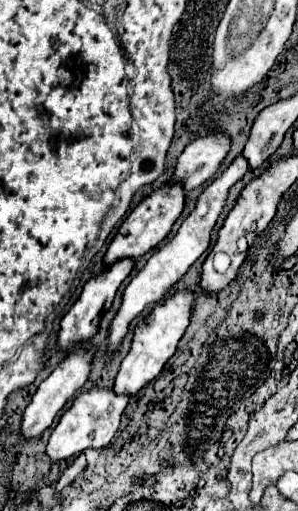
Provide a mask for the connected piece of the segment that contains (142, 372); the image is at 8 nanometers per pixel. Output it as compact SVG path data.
M176 293L170 299L158 303L158 307L152 309L152 313L144 319L144 325L138 325L134 331L134 339L132 339L132 347L128 351L128 355L124 357L120 371L116 375L116 383L114 383L114 391L118 395L126 395L132 397L136 395L142 387L146 387L150 381L154 381L164 365L168 363L168 359L174 355L178 341L182 339L188 323L190 323L190 311L192 311L192 301L194 297L190 293Z

